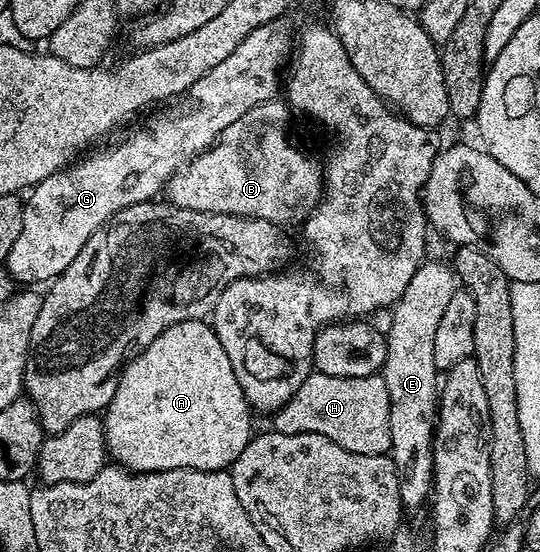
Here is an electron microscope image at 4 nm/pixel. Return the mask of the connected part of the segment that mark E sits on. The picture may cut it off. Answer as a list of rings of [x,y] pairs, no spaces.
[[[426,261],[421,264],[415,277],[407,281],[407,289],[403,289],[399,301],[391,308],[393,316],[389,319],[385,337],[387,357],[383,374],[387,381],[387,397],[391,401],[389,455],[397,466],[401,478],[401,506],[406,512],[417,511],[424,503],[426,506],[427,500],[433,493],[433,437],[439,414],[439,372],[435,365],[435,332],[439,330],[439,321],[457,290],[459,290],[459,280],[448,262]]]

